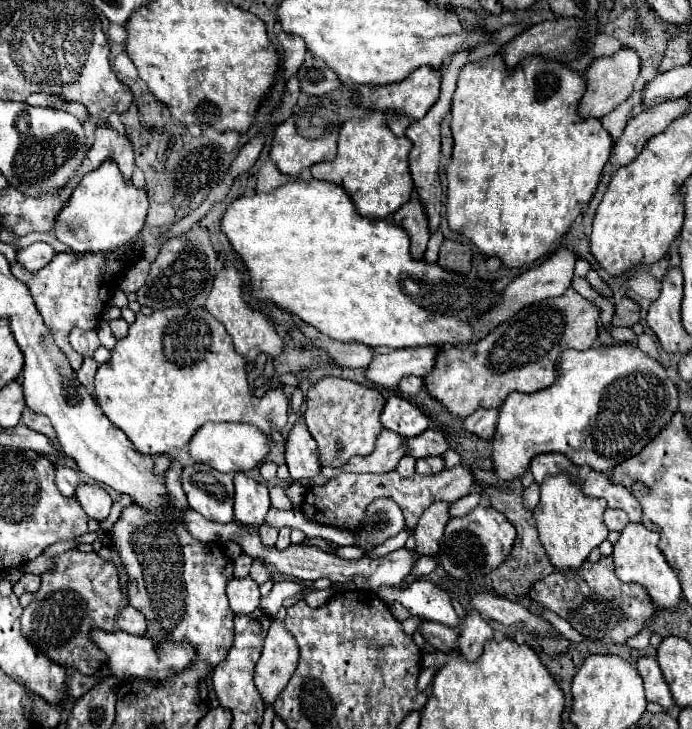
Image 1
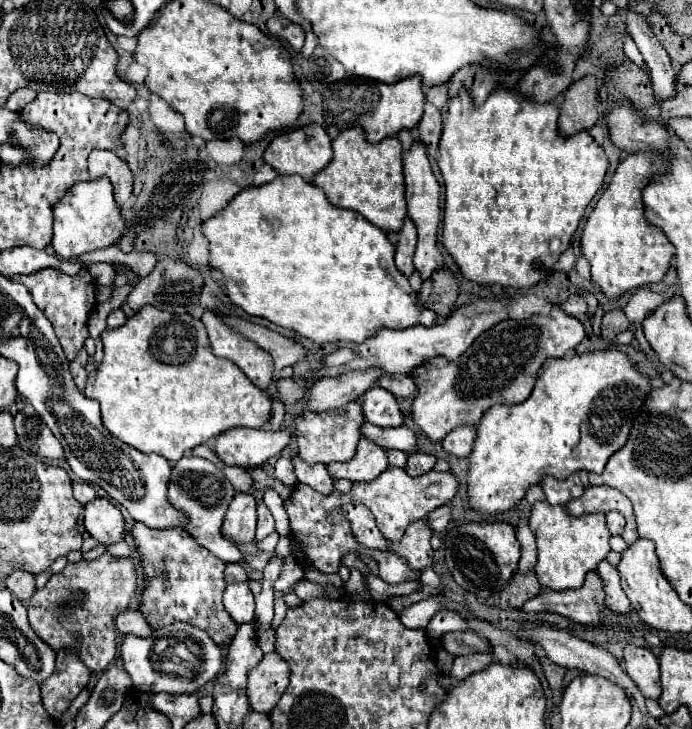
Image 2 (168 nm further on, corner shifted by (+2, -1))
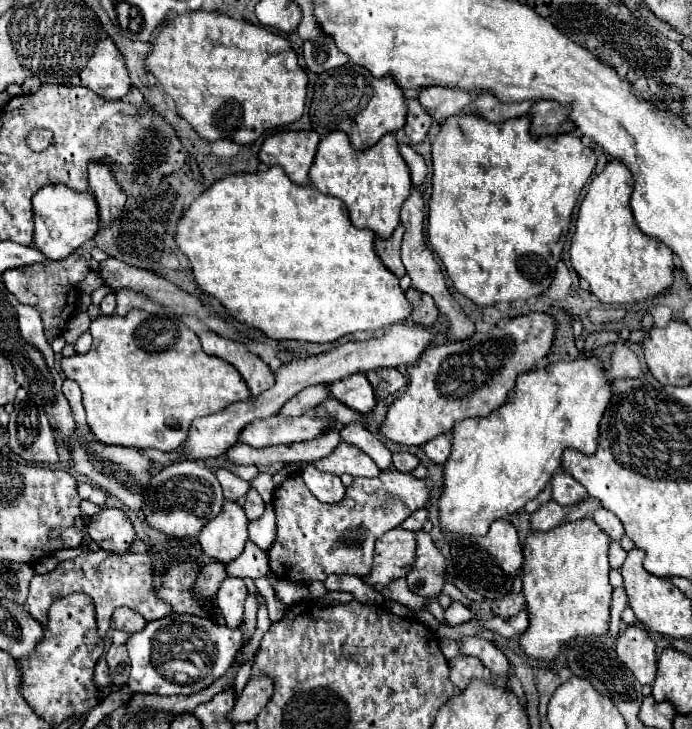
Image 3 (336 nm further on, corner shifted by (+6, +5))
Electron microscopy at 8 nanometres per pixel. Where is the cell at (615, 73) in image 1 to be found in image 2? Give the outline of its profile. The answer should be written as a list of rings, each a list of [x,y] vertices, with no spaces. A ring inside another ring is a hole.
[[[593,76],[573,82],[565,90],[559,110],[559,134],[571,136],[581,130],[591,130],[599,122],[599,86]]]

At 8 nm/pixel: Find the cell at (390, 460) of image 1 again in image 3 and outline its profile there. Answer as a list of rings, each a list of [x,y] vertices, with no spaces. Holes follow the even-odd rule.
[[[341,442],[337,446],[337,450],[333,450],[333,454],[329,454],[327,458],[321,458],[317,462],[313,462],[313,466],[321,472],[329,472],[335,476],[341,474],[351,474],[351,476],[377,476],[379,468],[377,464],[357,446]]]

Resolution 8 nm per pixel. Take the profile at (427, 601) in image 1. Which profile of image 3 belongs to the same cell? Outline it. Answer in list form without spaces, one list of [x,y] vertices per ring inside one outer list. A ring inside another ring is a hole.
[[[453,602],[447,610],[445,610],[445,622],[449,626],[461,626],[465,622],[469,622],[473,618],[471,610],[467,606],[463,606],[461,602]]]

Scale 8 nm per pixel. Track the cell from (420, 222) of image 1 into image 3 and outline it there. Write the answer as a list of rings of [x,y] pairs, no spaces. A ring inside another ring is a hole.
[[[399,226],[395,228],[393,236],[387,238],[387,240],[381,240],[377,238],[375,240],[375,250],[377,250],[377,256],[381,258],[381,262],[393,272],[397,274],[399,278],[405,276],[405,266],[401,262],[401,240],[403,240],[403,234],[405,234],[405,228]]]

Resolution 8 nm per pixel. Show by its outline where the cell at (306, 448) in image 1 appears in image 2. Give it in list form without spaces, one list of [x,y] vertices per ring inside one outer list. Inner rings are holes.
[[[293,456],[291,458],[293,466],[295,466],[295,474],[297,474],[297,480],[311,486],[313,490],[317,490],[319,494],[323,496],[329,496],[335,488],[333,488],[333,478],[329,476],[327,468],[323,464],[307,464],[303,460],[299,460],[299,456]]]

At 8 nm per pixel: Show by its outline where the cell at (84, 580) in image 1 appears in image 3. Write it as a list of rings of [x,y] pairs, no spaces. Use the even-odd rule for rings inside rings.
[[[99,548],[97,552],[89,552],[89,550],[81,552],[75,560],[59,562],[53,572],[47,572],[43,576],[33,576],[25,606],[29,614],[41,626],[45,626],[51,604],[73,592],[81,592],[93,598],[95,614],[97,614],[97,630],[101,638],[107,636],[109,626],[111,626],[111,614],[119,606],[129,606],[131,610],[139,612],[145,620],[159,620],[171,614],[169,606],[165,606],[165,602],[161,602],[153,594],[153,566],[147,554],[129,554],[129,552],[117,554],[117,552],[109,552],[103,548]]]

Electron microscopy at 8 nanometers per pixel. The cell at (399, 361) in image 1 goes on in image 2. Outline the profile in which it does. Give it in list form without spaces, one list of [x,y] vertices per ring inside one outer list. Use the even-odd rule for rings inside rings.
[[[365,370],[365,372],[347,372],[339,378],[321,378],[317,384],[313,384],[311,394],[307,398],[307,406],[303,410],[311,412],[325,412],[325,410],[337,410],[345,406],[347,402],[357,400],[365,390],[377,384],[377,380],[383,376],[379,370]]]

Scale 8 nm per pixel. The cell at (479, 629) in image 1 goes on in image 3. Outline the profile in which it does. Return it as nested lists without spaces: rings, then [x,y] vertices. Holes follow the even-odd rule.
[[[455,656],[449,660],[449,668],[451,668],[451,682],[459,690],[463,690],[473,678],[479,680],[485,678],[485,666],[473,656]]]

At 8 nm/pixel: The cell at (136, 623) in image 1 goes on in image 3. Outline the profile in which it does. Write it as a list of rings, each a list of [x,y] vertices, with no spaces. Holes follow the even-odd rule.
[[[117,608],[113,612],[113,622],[115,622],[115,628],[117,630],[123,630],[127,634],[133,634],[133,632],[139,632],[145,628],[145,618],[129,608]]]

